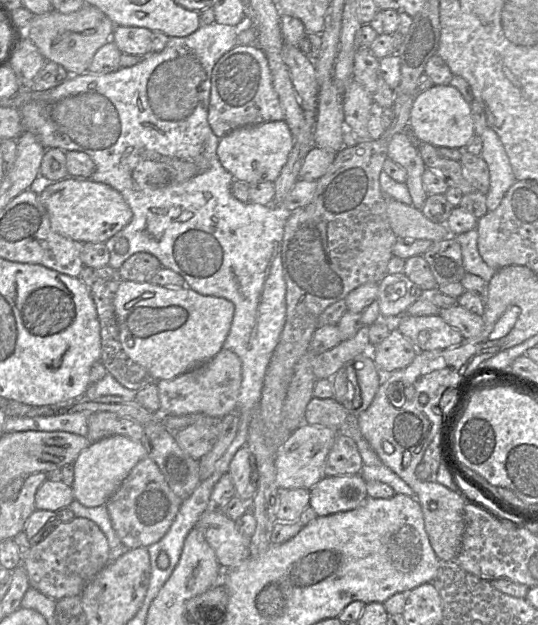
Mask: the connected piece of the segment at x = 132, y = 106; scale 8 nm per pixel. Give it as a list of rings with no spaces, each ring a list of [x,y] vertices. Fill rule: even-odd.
[[[212,23],[200,25],[193,33],[185,37],[169,37],[169,40],[160,52],[148,54],[139,63],[130,67],[120,67],[110,73],[85,72],[80,75],[70,75],[65,81],[56,87],[40,93],[40,97],[19,108],[24,132],[35,135],[38,141],[48,148],[60,148],[64,151],[81,151],[87,153],[94,161],[96,169],[90,179],[104,183],[117,190],[125,199],[132,210],[131,221],[119,232],[109,238],[105,244],[110,252],[109,266],[119,270],[122,264],[133,254],[147,252],[155,256],[162,267],[173,270],[181,275],[186,286],[204,296],[214,296],[228,300],[234,306],[234,314],[229,333],[223,344],[223,349],[234,352],[242,365],[242,383],[235,411],[239,415],[239,427],[237,434],[222,457],[215,463],[212,474],[224,475],[229,471],[230,462],[236,452],[246,445],[248,427],[253,412],[258,408],[264,377],[273,352],[279,342],[286,320],[286,282],[282,264],[282,241],[286,213],[280,211],[277,206],[262,206],[252,202],[240,202],[231,193],[233,176],[224,169],[217,156],[217,147],[220,138],[212,131],[208,123],[208,109],[211,90],[211,75],[216,62],[237,44],[239,27]]]

